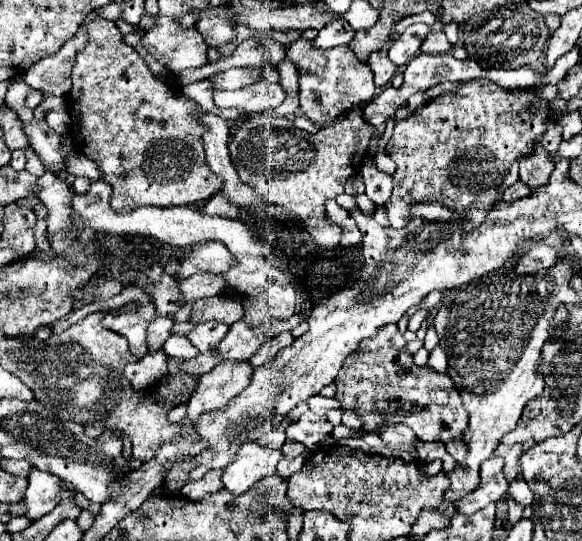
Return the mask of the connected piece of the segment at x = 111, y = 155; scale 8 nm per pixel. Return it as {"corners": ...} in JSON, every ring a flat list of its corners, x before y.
{"corners":[[98,16,88,24,88,46,76,56,72,84,72,138,76,148,98,164,104,180,112,186,110,206,114,212,132,212,142,206,184,206,208,200,220,190,222,184,210,172,204,158,202,134,206,126,198,120,198,114,202,114,200,106,188,100,180,88,160,82,140,54,124,44,116,22]]}

